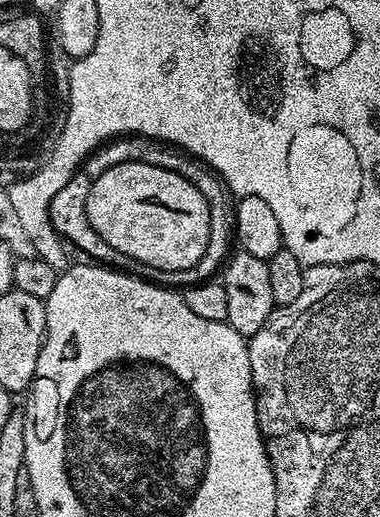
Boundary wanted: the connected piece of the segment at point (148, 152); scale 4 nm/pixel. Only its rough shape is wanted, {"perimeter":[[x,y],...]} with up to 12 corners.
{"perimeter":[[133,134],[124,159],[187,178],[209,207],[197,265],[216,273],[234,243],[237,210],[217,173],[184,151]]}

